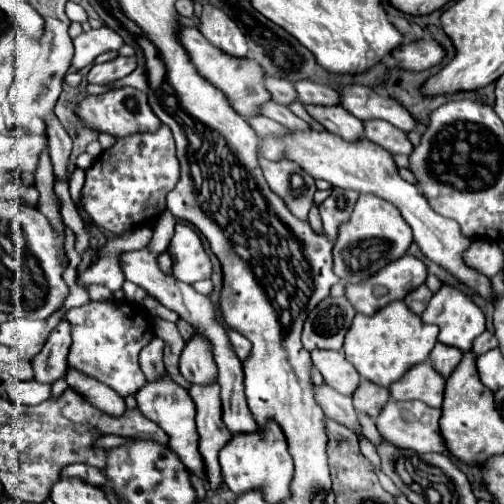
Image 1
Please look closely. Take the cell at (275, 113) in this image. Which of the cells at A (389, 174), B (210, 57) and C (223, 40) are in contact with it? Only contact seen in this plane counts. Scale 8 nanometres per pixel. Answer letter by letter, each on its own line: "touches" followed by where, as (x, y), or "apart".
A: touches (300, 130)
B: touches (264, 103)
C: apart

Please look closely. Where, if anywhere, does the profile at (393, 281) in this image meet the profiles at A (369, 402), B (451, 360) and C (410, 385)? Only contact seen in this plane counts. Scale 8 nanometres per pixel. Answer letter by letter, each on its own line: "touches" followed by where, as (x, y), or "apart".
A: apart
B: apart
C: apart

